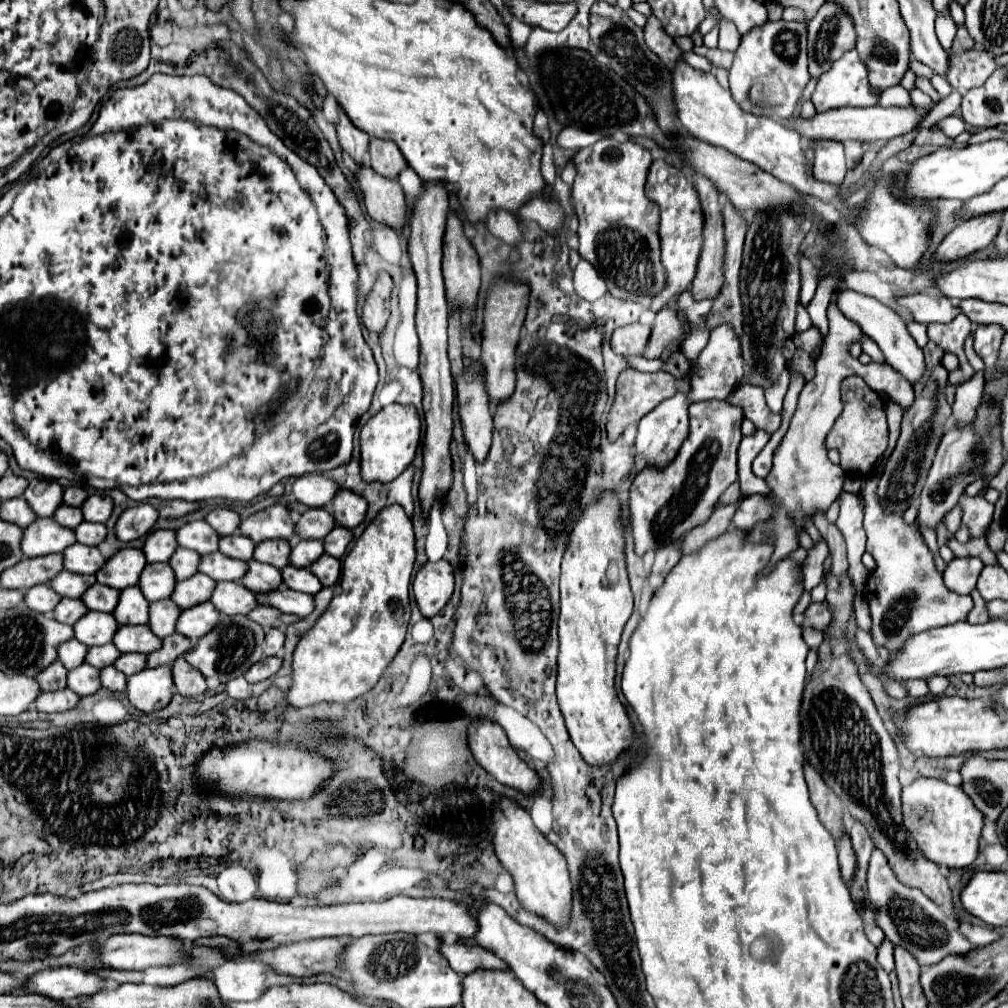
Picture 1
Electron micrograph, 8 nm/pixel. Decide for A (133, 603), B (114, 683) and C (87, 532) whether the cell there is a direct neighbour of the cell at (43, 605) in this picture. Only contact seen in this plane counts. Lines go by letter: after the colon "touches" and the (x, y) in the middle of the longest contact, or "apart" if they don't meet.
A: apart
B: apart
C: apart

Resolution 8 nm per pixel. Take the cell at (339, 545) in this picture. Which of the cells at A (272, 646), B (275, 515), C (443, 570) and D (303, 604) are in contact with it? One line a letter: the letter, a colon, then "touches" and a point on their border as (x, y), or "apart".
A: apart
B: apart
C: apart
D: apart

